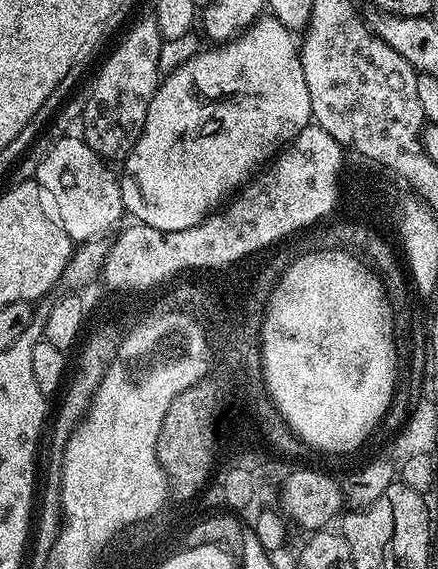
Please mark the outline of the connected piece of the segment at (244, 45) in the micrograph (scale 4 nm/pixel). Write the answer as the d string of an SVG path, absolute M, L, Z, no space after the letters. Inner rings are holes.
M263 16L254 22L246 31L230 41L217 45L214 50L206 50L187 62L182 62L170 75L163 77L158 83L158 91L148 104L148 116L144 120L144 128L140 140L132 148L132 152L124 160L126 171L121 171L122 204L127 211L135 214L137 221L143 226L151 226L164 232L176 232L184 228L192 228L205 218L215 213L237 191L255 177L259 168L265 167L283 148L290 145L301 130L311 125L310 101L308 100L308 84L304 84L304 68L299 43L295 35L280 20L272 16Z

